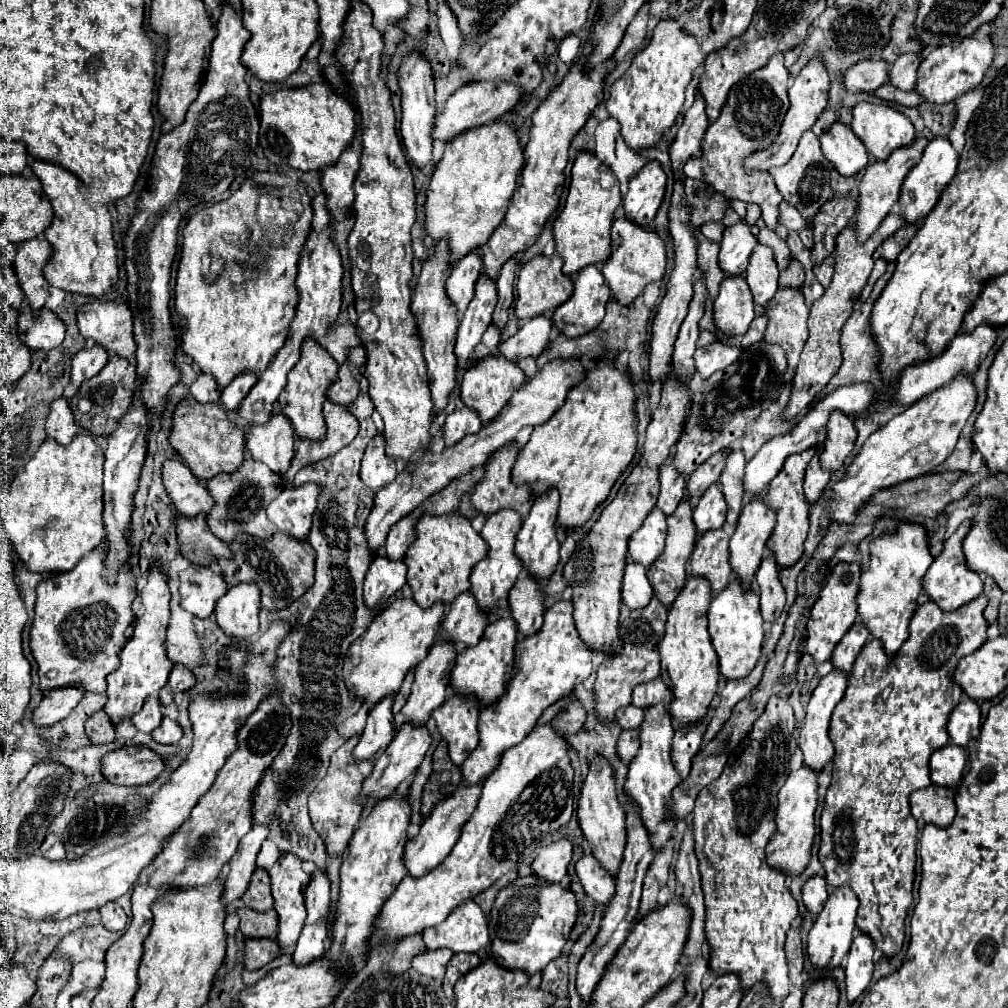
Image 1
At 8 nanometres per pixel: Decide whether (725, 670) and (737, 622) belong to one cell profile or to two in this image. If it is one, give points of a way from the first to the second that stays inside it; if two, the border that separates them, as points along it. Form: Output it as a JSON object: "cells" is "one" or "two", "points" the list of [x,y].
{"cells":"one","points":[[731,650],[735,637]]}

